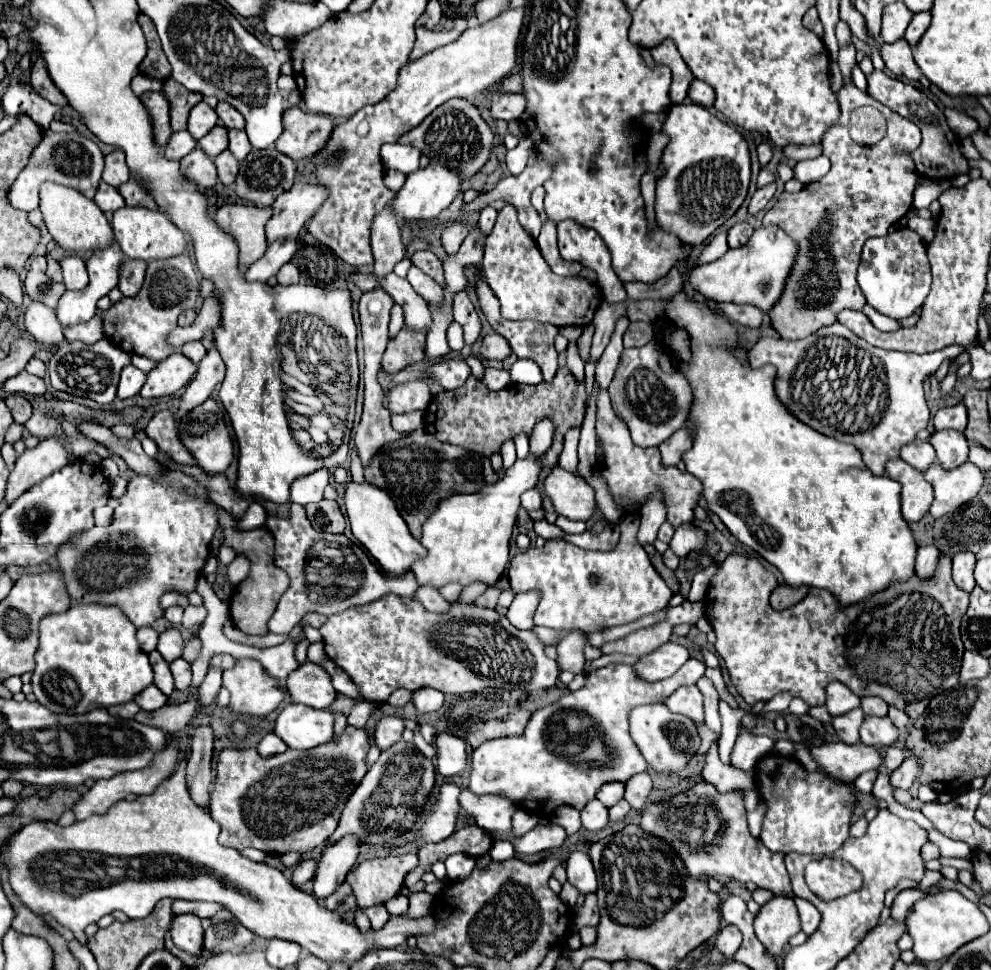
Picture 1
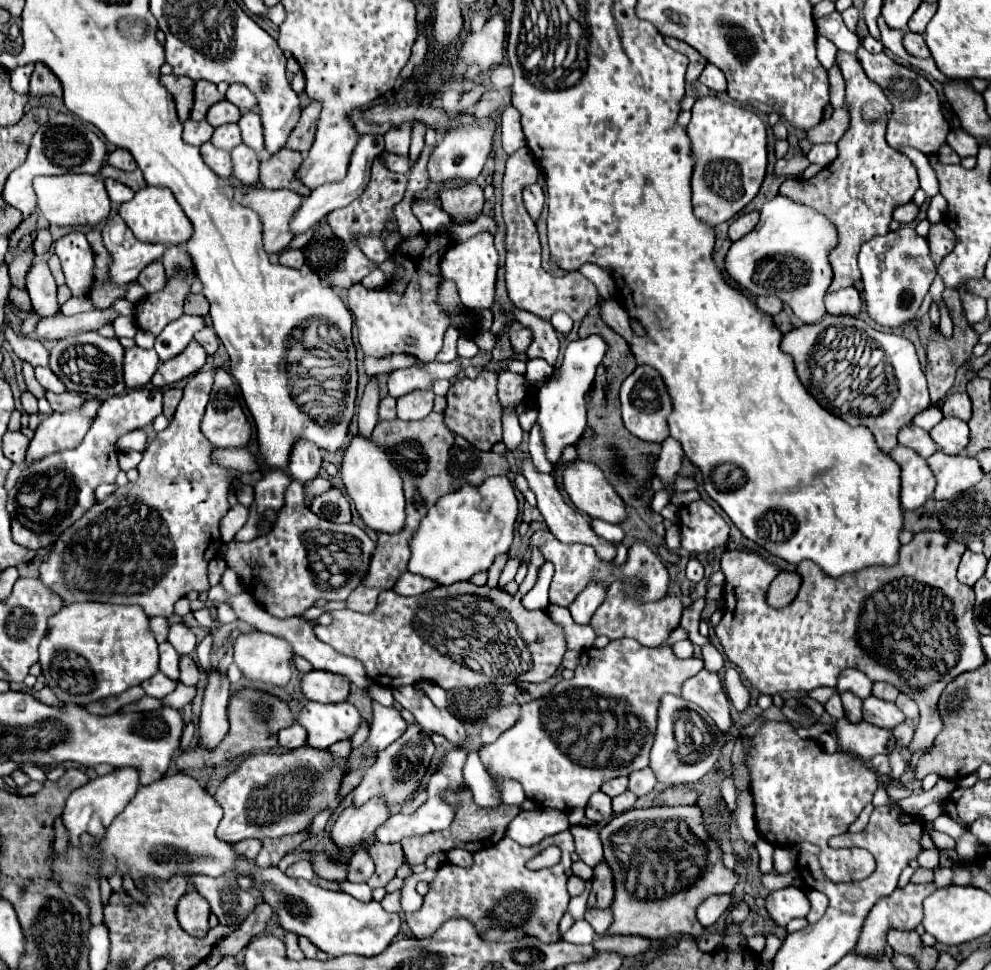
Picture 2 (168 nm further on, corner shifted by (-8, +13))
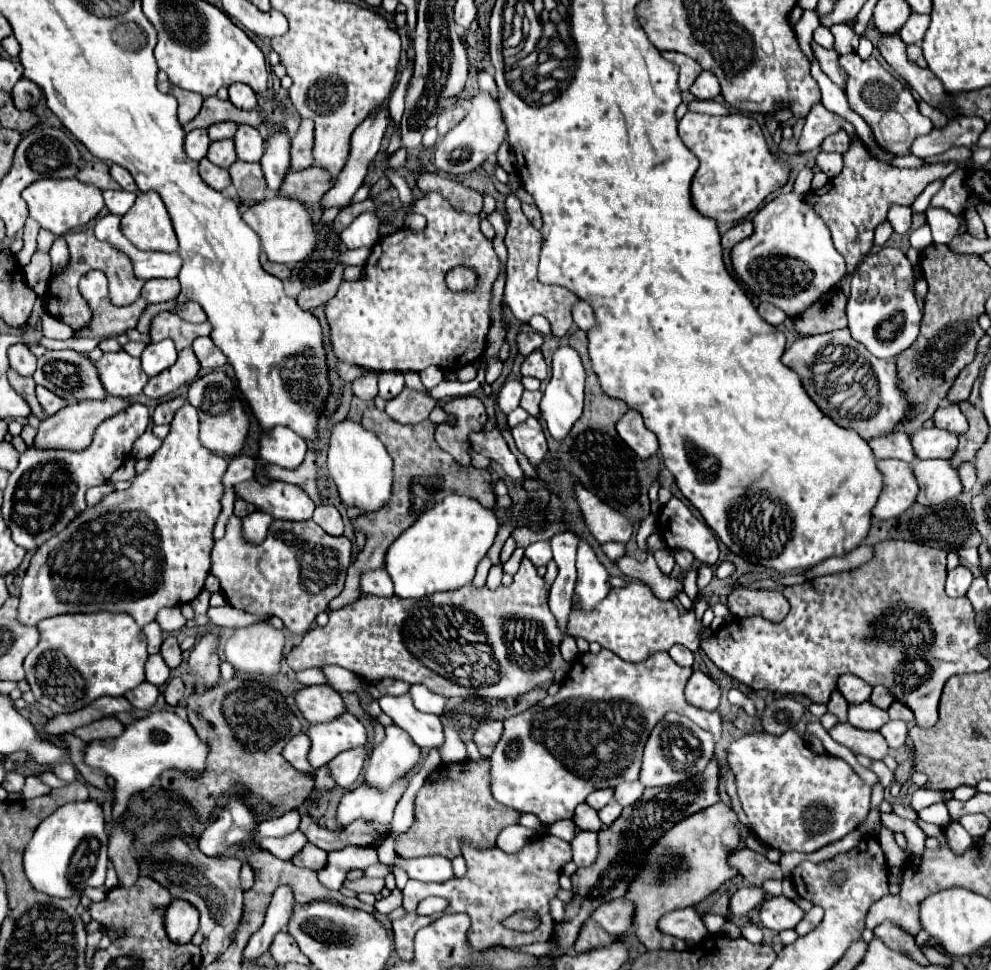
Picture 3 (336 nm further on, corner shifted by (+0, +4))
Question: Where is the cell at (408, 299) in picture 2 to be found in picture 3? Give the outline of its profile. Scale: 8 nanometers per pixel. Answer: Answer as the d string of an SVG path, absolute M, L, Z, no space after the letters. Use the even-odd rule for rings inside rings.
M430 193L414 201L414 213L428 219L424 231L398 229L392 235L384 235L372 247L372 253L364 265L360 281L342 283L338 293L326 303L326 317L330 323L332 349L340 361L364 367L368 371L416 371L430 365L456 371L460 365L476 361L484 347L490 327L490 291L500 273L500 261L492 249L492 241L480 231L478 215L458 213L442 195ZM454 265L466 265L478 275L478 289L472 293L452 293L446 287L444 275Z

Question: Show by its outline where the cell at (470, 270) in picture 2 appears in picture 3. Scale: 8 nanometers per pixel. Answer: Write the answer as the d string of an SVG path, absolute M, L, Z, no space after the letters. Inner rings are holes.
M454 267L446 275L446 283L450 291L474 291L476 289L476 275L466 267Z

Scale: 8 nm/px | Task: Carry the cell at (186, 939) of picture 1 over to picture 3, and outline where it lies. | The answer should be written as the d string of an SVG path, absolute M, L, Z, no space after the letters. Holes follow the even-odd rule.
M172 899L166 909L166 933L170 941L180 945L190 943L192 935L198 931L198 911L184 899Z

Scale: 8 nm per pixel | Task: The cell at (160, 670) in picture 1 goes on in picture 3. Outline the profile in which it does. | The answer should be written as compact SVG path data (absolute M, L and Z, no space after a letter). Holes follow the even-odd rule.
M158 653L150 655L148 663L146 663L146 681L156 687L162 687L168 683L168 679L170 679L170 669L164 663L162 655L158 655Z

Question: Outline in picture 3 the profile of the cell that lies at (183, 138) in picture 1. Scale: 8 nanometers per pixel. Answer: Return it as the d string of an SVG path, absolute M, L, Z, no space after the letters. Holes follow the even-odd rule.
M194 129L186 135L184 139L184 149L186 155L194 161L200 161L202 157L206 157L206 151L210 147L210 137L206 133L206 129Z

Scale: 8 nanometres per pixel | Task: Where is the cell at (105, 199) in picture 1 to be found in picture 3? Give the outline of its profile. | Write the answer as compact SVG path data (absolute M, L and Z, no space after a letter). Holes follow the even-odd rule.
M104 191L104 203L106 203L106 209L110 213L116 213L116 215L124 215L132 205L134 205L134 199L136 199L136 193L126 193L126 191Z

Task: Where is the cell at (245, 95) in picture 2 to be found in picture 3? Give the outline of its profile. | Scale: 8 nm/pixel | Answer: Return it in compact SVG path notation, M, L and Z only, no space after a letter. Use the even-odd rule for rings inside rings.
M234 83L234 85L230 85L230 101L232 101L232 105L236 105L238 109L246 109L246 111L250 111L250 109L256 109L256 95L254 95L254 91L248 87L248 85L244 85L244 83Z

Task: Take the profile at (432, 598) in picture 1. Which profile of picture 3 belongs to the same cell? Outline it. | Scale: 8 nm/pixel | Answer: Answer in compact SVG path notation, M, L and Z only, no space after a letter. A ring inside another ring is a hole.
M384 569L364 573L360 579L360 589L362 589L362 595L366 595L366 593L378 595L378 597L392 597L394 595L392 579Z

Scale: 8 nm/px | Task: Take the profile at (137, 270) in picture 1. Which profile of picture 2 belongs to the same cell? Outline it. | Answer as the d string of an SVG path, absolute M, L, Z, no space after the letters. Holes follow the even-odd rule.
M152 262L152 266L146 266L140 272L138 282L146 288L148 294L154 294L158 290L162 290L166 286L166 274L164 274L164 266L162 262Z

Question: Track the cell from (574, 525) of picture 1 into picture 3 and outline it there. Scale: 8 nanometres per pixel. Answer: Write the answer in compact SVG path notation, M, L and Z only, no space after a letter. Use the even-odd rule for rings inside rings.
M602 543L602 551L604 551L612 561L616 561L618 557L624 555L624 545L622 545L622 543Z

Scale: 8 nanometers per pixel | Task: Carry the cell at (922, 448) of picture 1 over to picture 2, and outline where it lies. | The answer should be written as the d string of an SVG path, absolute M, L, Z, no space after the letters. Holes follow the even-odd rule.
M908 424L908 426L904 426L900 430L898 444L916 450L922 458L928 458L928 456L932 456L938 450L938 446L936 446L936 442L932 442L930 434L926 430L918 428L916 424Z

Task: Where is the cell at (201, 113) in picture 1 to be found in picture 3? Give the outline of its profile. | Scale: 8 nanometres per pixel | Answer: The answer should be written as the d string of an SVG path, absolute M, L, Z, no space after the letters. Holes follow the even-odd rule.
M222 121L222 123L216 123L216 125L208 127L206 131L208 131L210 139L216 141L216 139L232 139L234 133L236 133L236 129L238 129L236 123L232 123L232 121Z

